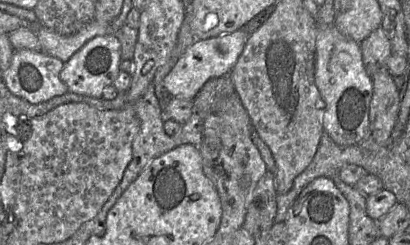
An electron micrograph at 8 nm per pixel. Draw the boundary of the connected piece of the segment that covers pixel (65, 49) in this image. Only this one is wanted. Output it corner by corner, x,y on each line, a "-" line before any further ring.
91,23
72,35
60,35
44,26
34,29
42,52
67,62
88,41
111,34
111,24

